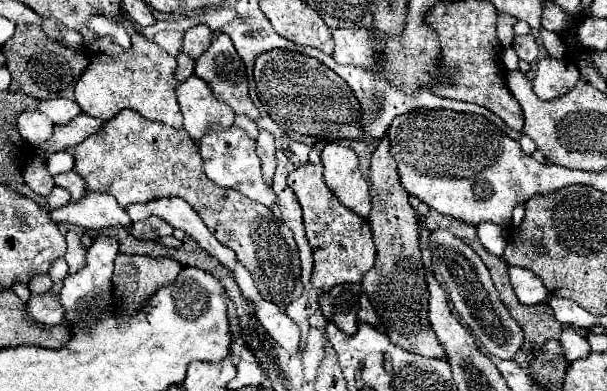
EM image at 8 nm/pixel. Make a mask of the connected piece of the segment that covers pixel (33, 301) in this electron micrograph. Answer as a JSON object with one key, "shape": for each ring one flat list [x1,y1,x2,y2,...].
{"shape":[[46,292,42,296,32,294,26,302,26,314,42,328,54,328,56,324,64,322,64,308,60,306,60,296,52,292]]}

